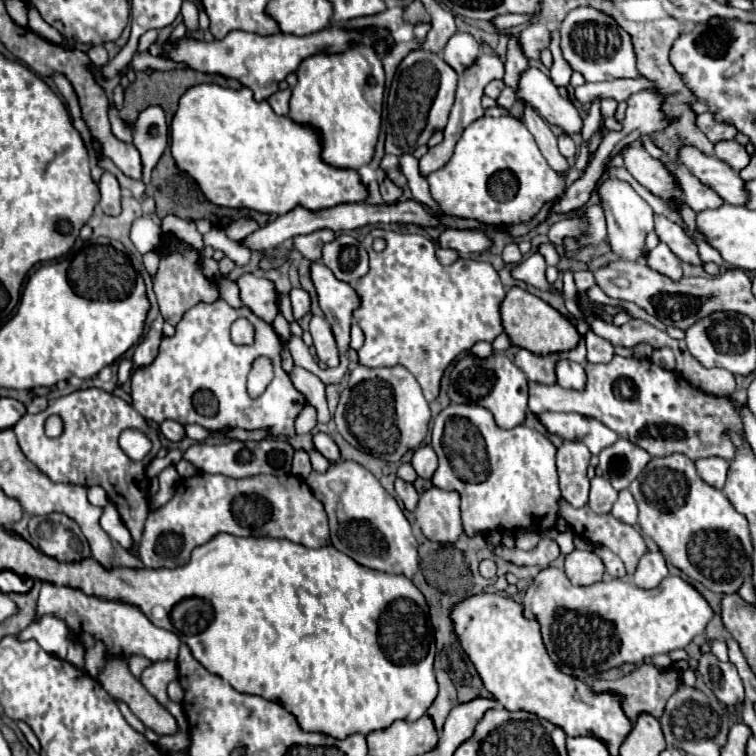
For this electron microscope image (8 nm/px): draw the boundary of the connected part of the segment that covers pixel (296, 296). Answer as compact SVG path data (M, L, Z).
M291 289L289 299L291 299L291 307L293 307L293 317L301 319L309 311L309 295L303 289Z

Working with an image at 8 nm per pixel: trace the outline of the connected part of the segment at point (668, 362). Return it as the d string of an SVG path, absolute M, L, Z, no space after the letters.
M655 349L651 355L653 363L659 363L659 367L667 367L667 371L675 371L675 357L671 349Z

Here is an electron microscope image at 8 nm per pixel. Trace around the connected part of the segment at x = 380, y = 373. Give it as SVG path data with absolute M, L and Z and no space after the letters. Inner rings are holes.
M357 365L349 373L347 389L335 411L337 431L357 449L369 451L385 461L399 461L407 451L415 451L427 435L431 411L417 379L401 365L389 369L369 369ZM399 413L399 423L397 423Z

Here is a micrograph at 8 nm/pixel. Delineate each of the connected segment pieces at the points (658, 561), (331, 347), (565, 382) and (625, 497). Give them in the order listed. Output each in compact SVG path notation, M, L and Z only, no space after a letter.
M649 551L647 555L643 555L643 559L637 565L637 571L633 575L633 585L651 589L657 587L667 575L669 571L667 571L665 557L659 551Z
M313 317L309 331L311 331L311 337L313 337L313 347L317 351L317 357L327 367L337 367L339 365L339 353L337 353L337 345L335 345L329 323L323 317Z
M559 361L557 363L557 383L563 387L563 389L575 389L575 391L581 391L587 383L587 375L585 375L585 369L583 365L579 363L573 363L573 361Z
M629 489L619 491L619 499L615 501L611 513L615 519L619 519L623 523L629 523L629 525L637 523L637 505L635 505L635 499L629 493Z

